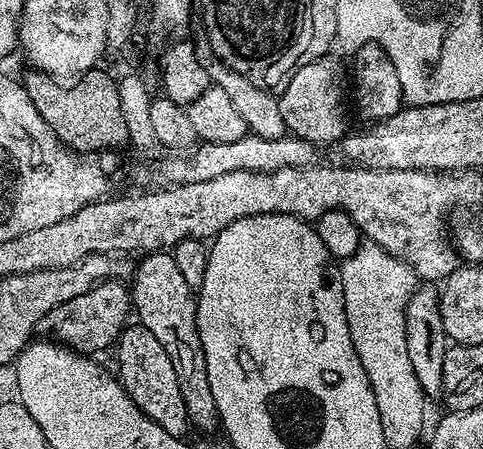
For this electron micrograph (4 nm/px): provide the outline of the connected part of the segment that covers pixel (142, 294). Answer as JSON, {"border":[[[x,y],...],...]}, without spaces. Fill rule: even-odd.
{"border":[[[147,252],[142,255],[143,259],[137,262],[133,270],[133,277],[129,282],[133,314],[138,325],[149,328],[153,337],[165,348],[169,360],[173,363],[173,372],[177,372],[177,384],[181,388],[181,396],[185,396],[185,412],[187,421],[199,432],[215,432],[220,429],[217,403],[213,400],[213,392],[209,388],[209,372],[205,368],[205,348],[201,348],[201,336],[197,332],[197,301],[196,291],[189,288],[189,283],[177,268],[177,260],[173,260],[170,252]]]}

